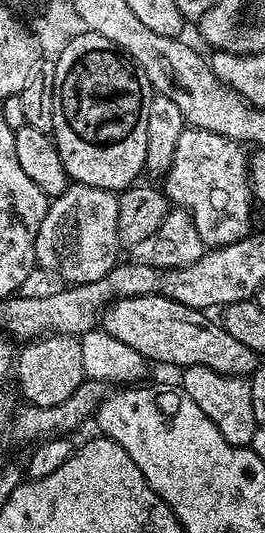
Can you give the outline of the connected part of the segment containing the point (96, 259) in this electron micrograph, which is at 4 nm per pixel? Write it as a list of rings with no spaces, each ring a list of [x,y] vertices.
[[[75,183],[69,184],[62,195],[51,198],[38,227],[37,266],[58,275],[68,285],[94,283],[106,276],[118,264],[116,256],[122,252],[118,239],[119,202],[117,194]]]

